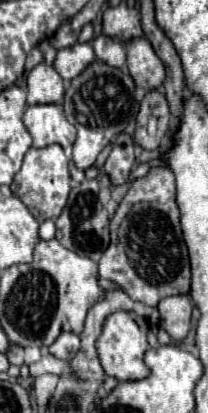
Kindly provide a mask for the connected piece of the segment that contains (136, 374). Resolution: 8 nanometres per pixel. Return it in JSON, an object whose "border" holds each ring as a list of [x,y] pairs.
{"border":[[[115,312],[105,320],[103,334],[97,340],[97,354],[107,376],[117,378],[119,382],[147,378],[149,368],[143,362],[143,354],[149,348],[147,332],[149,332],[147,320],[139,318],[135,312]]]}

